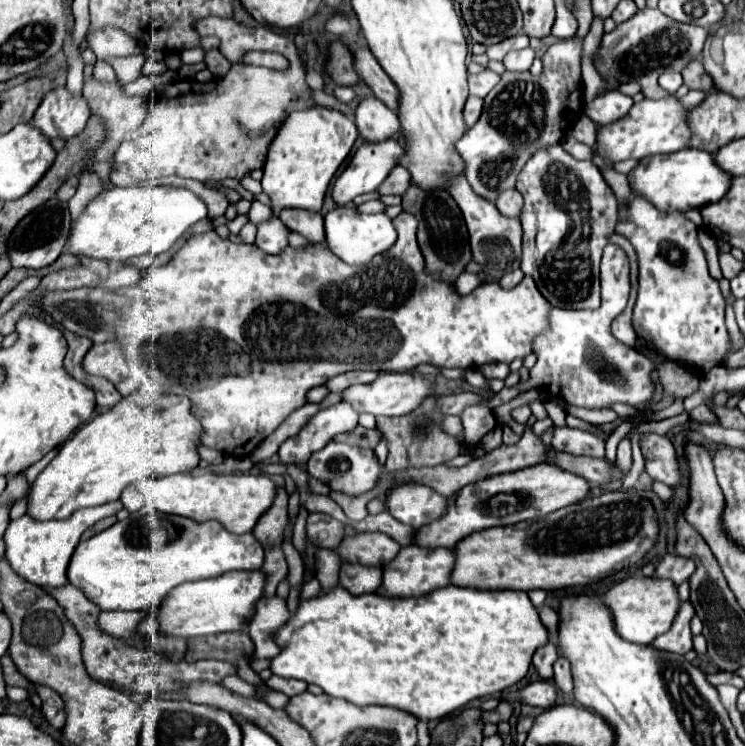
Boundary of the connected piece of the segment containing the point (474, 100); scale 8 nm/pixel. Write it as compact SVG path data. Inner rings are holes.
M469 96L469 98L467 98L467 104L465 104L465 110L463 110L463 114L465 114L465 122L469 124L469 128L479 120L481 112L483 112L483 98Z

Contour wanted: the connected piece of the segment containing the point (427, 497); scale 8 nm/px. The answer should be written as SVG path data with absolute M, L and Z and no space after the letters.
M405 484L389 492L385 506L389 514L411 528L421 528L445 512L447 498L425 486Z

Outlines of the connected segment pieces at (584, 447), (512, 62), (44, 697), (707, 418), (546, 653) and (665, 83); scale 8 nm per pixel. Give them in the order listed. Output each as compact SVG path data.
M555 428L553 448L569 452L573 456L593 456L593 458L605 456L605 442L601 438L575 428Z
M509 52L503 58L503 64L505 64L507 70L523 72L523 70L529 70L531 68L533 58L535 58L535 52Z
M35 684L35 690L43 702L41 712L51 728L63 728L65 724L65 712L63 712L63 700L57 696L57 692L51 692L51 688L45 688L41 684Z
M705 404L693 408L693 410L691 410L691 418L695 418L697 422L713 422L713 420L715 420L715 416L709 412L709 408L707 408Z
M547 642L533 654L533 666L535 672L541 676L541 680L553 678L553 662L557 660L557 646L553 642Z
M665 72L665 74L659 76L659 84L661 84L661 88L665 88L667 92L675 94L677 88L683 84L683 80L681 80L681 74L679 74L679 72Z

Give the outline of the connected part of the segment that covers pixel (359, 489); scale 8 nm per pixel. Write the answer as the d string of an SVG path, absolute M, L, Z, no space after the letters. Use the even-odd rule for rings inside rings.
M327 444L323 450L315 452L309 462L307 462L307 470L313 478L329 484L331 490L341 490L349 496L359 496L367 490L371 490L381 474L381 466L373 454L373 450L365 450L359 446L349 446L349 444Z

